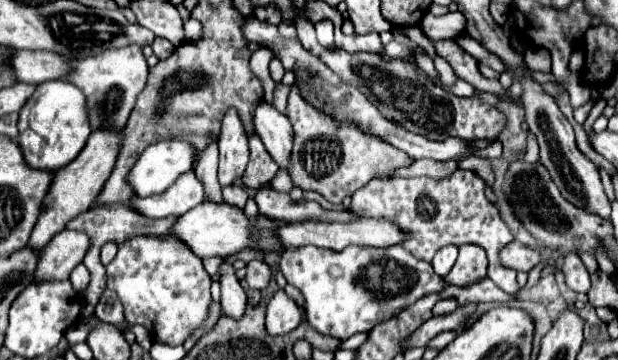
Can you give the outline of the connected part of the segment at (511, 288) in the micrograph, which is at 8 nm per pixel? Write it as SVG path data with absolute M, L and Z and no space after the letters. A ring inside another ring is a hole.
M456 170L450 178L446 180L432 180L432 178L386 178L378 180L372 178L368 184L358 188L352 194L352 204L350 208L364 218L382 218L390 220L392 224L398 224L404 232L410 232L410 240L402 244L410 254L422 258L422 260L432 260L438 248L446 244L466 244L474 242L480 244L488 252L488 278L502 288L508 294L518 292L516 284L516 270L504 268L498 262L498 250L512 242L512 234L506 228L506 224L500 220L496 206L484 196L484 180L470 172L470 170ZM398 186L406 186L404 190L398 192Z

